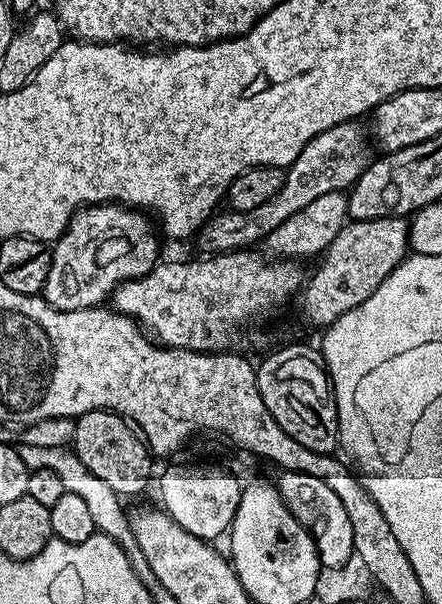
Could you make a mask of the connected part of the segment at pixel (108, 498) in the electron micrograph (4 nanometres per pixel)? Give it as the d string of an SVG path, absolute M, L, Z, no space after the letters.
M20 443L18 450L20 451L20 459L23 460L24 465L30 471L55 471L56 475L59 475L60 479L63 480L67 493L80 495L80 499L84 499L84 503L88 503L88 511L92 514L92 523L95 530L111 537L126 552L132 567L138 572L138 578L147 587L155 584L154 575L149 569L148 562L144 559L144 554L140 551L140 546L133 537L128 511L125 511L122 507L121 503L123 504L123 502L120 500L119 493L112 491L112 487L108 487L108 483L104 483L104 479L100 479L97 475L92 475L92 471L88 471L88 467L84 467L84 463L80 463L80 459L73 453L71 448L38 447L38 445Z

